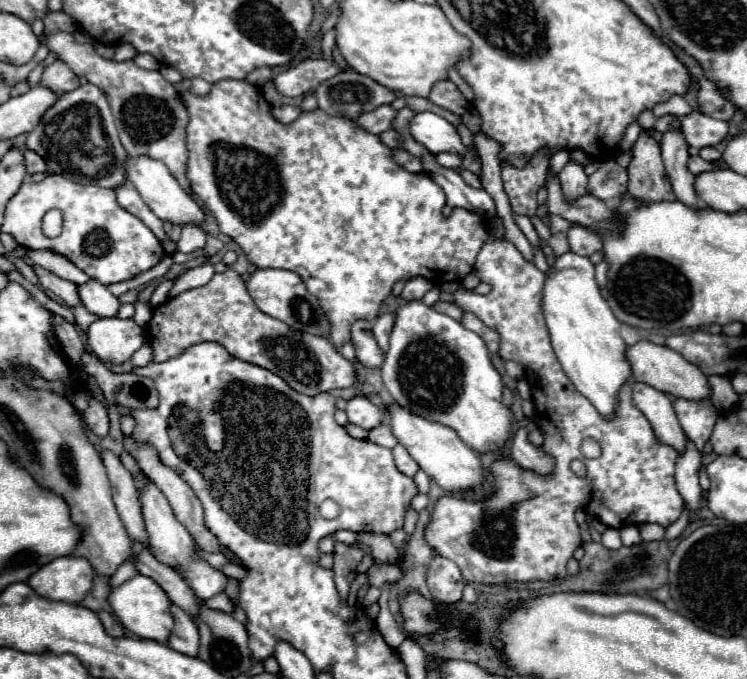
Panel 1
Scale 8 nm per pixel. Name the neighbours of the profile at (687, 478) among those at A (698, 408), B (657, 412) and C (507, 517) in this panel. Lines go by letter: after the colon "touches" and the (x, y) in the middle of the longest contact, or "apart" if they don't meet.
A: touches (695, 446)
B: touches (685, 449)
C: touches (675, 483)

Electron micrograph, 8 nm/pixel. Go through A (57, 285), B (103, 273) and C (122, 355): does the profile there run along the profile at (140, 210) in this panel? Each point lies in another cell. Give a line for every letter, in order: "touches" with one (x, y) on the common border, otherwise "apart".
A: apart
B: touches (136, 216)
C: apart

